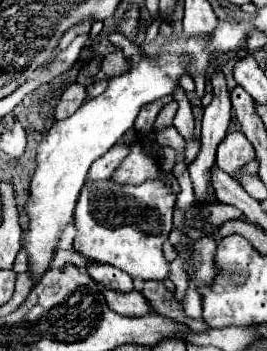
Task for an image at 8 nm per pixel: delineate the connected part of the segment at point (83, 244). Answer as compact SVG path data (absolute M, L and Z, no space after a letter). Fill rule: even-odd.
M109 180L99 184L85 184L75 208L77 236L73 240L75 252L93 258L95 262L111 264L133 278L165 280L169 276L169 262L163 254L163 244L173 228L173 190L165 182L147 182L141 186L119 186Z

